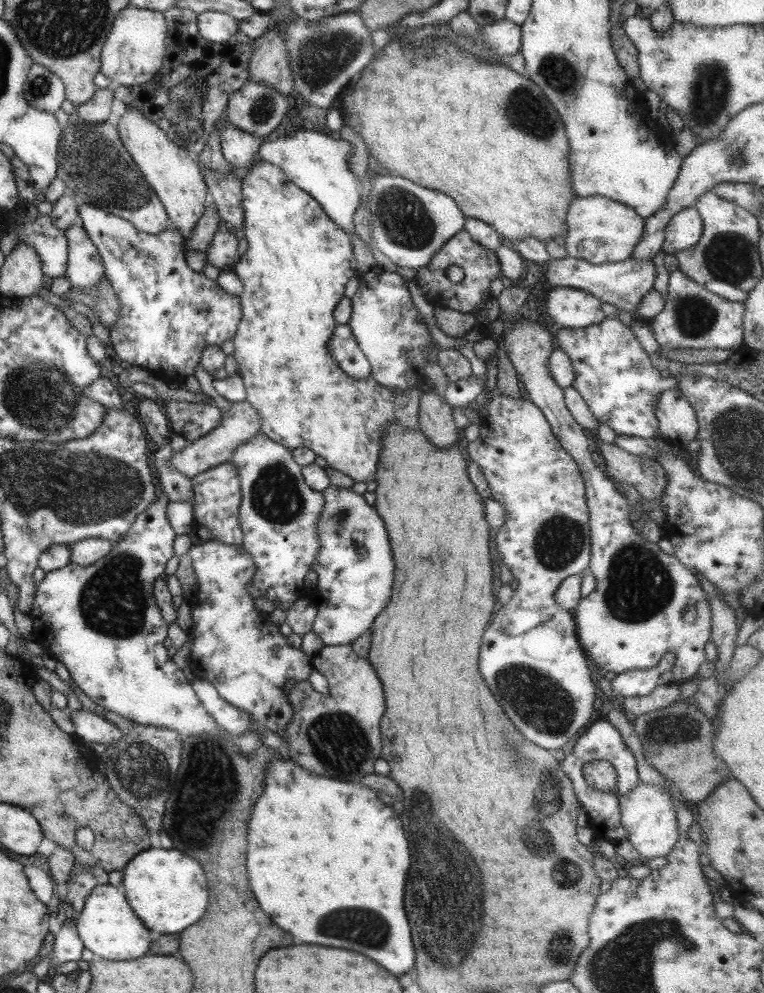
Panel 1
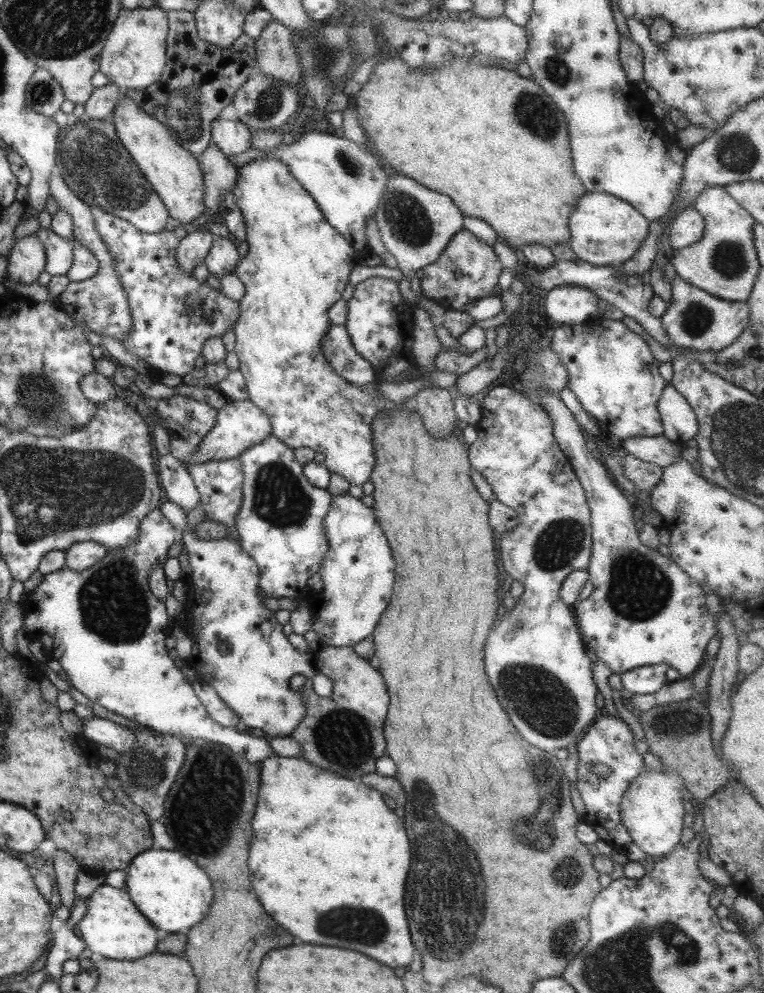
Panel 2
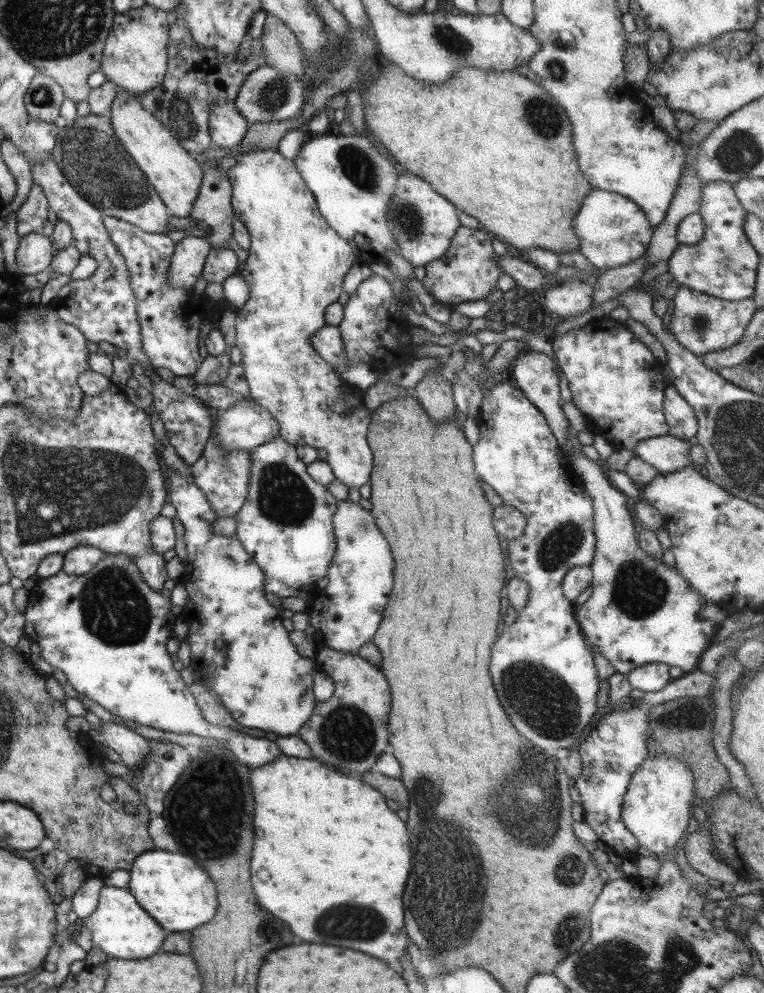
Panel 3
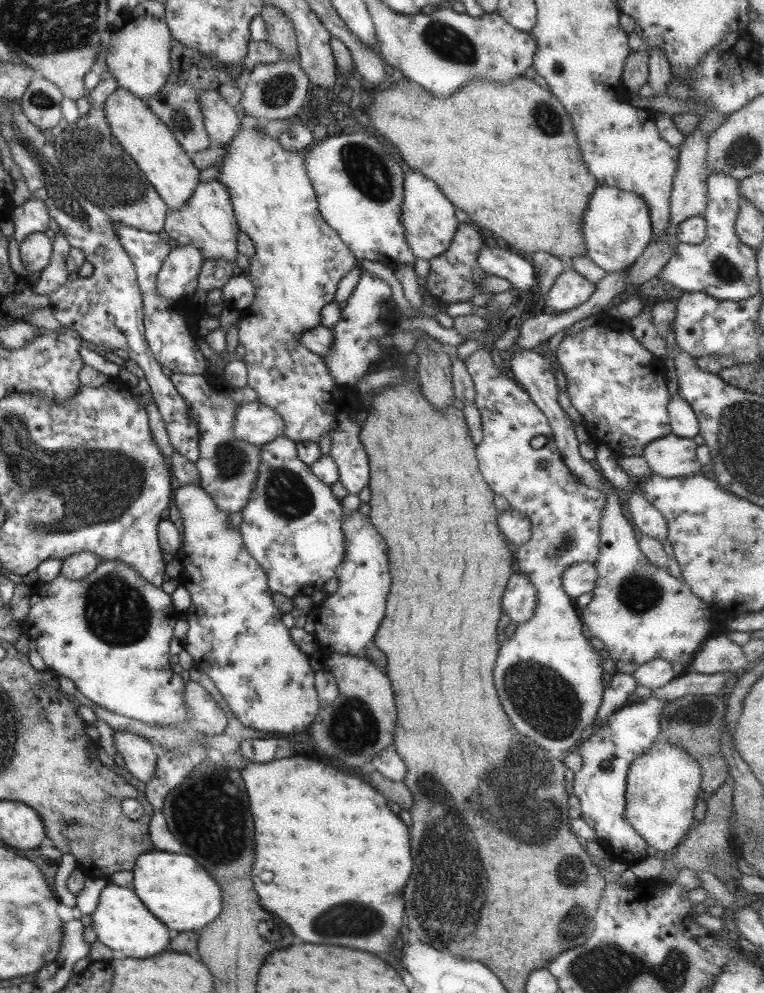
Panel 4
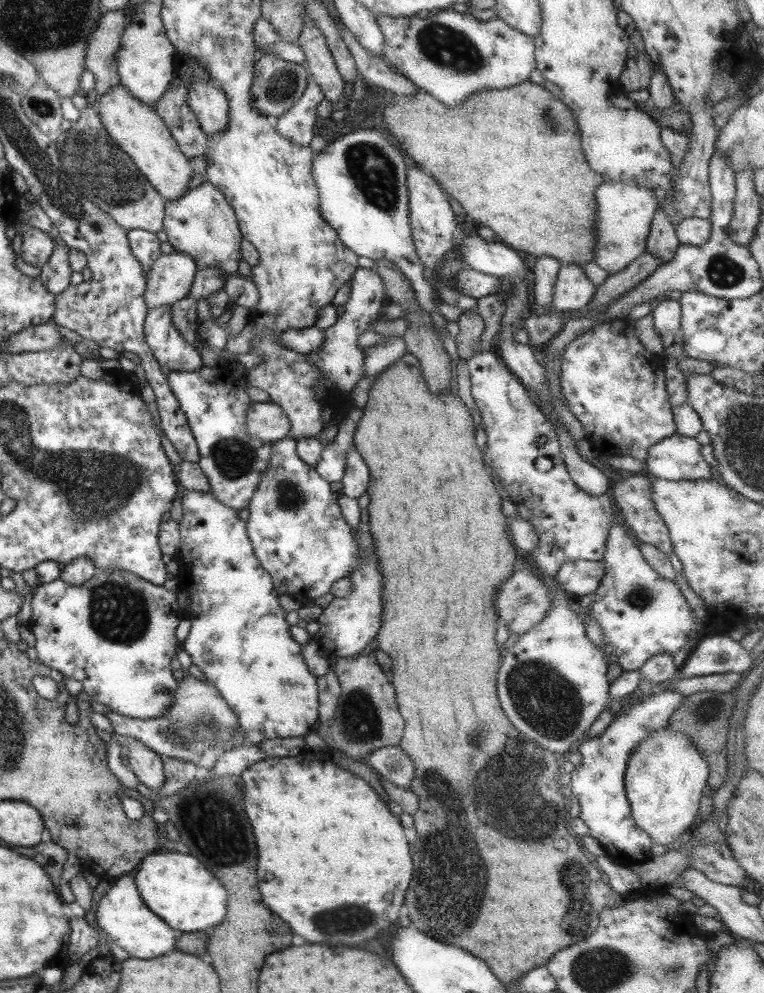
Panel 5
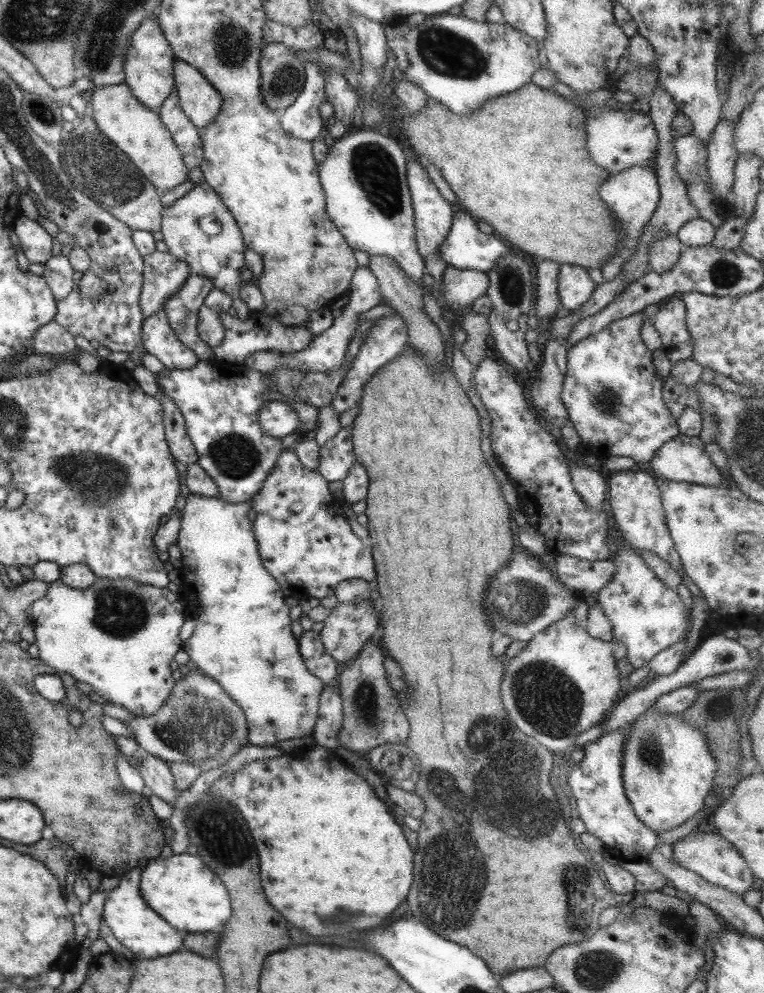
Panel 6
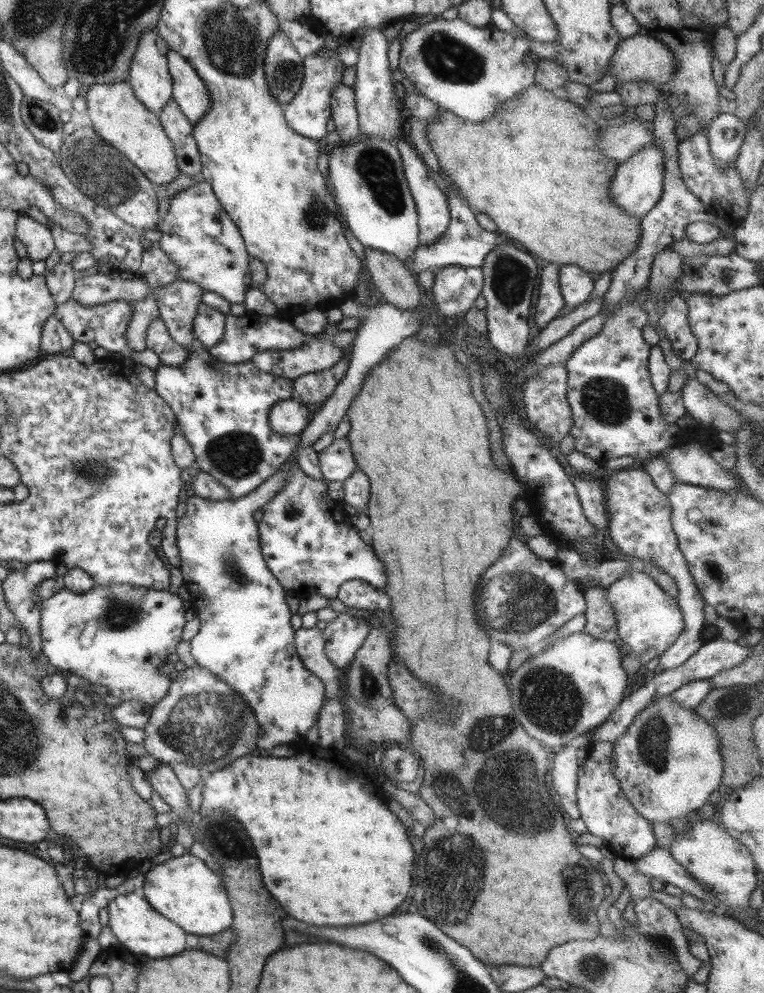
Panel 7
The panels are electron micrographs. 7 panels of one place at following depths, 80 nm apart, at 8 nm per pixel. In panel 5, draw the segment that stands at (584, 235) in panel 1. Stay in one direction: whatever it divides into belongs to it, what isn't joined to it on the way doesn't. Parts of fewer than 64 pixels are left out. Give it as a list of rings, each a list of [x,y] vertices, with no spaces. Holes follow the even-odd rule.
[[[603,182],[595,190],[595,202],[597,216],[593,262],[608,275],[615,274],[645,252],[645,241],[658,208],[657,200],[649,188],[635,186],[633,182]]]

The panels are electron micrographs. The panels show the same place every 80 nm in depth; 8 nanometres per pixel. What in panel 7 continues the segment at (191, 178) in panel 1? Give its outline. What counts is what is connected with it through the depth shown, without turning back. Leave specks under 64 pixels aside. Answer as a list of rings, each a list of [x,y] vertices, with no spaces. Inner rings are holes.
[[[126,81],[103,83],[89,86],[85,92],[86,112],[91,128],[97,136],[115,148],[139,169],[155,187],[167,185],[178,173],[173,157],[173,145],[165,134],[155,113],[150,113],[134,95],[134,90]]]

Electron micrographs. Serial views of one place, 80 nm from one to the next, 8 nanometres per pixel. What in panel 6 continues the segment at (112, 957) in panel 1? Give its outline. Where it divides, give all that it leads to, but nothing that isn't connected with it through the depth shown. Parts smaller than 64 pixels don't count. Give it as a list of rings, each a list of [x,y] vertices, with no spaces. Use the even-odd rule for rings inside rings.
[[[143,863],[119,877],[119,884],[110,890],[104,902],[102,918],[110,928],[113,936],[128,948],[133,956],[139,959],[166,957],[168,954],[182,949],[185,932],[177,932],[173,926],[163,922],[154,910],[141,898],[138,891]]]

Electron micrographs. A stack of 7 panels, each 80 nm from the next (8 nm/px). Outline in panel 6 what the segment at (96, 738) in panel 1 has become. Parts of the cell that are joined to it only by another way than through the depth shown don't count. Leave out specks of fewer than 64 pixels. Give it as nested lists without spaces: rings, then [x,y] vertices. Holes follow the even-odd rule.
[[[140,750],[136,754],[137,758],[142,760],[139,765],[135,764],[135,768],[138,769],[143,779],[145,790],[166,803],[172,804],[174,799],[179,796],[179,791],[175,790],[169,764]]]

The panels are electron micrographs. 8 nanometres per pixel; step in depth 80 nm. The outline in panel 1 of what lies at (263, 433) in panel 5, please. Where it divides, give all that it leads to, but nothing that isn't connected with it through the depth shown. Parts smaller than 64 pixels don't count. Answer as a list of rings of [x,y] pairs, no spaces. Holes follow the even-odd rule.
[[[231,401],[227,411],[223,411],[219,424],[198,438],[193,444],[186,446],[179,452],[173,452],[170,465],[180,473],[191,478],[199,471],[211,468],[219,463],[227,463],[238,446],[245,444],[252,436],[261,432],[259,413],[245,401]]]

